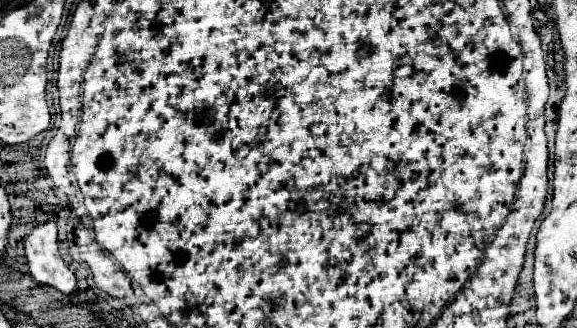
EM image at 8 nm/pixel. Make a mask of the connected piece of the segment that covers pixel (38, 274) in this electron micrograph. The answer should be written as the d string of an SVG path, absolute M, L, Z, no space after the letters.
M54 222L40 224L24 240L30 276L38 284L52 286L62 294L76 292L76 276L58 252L58 232Z

